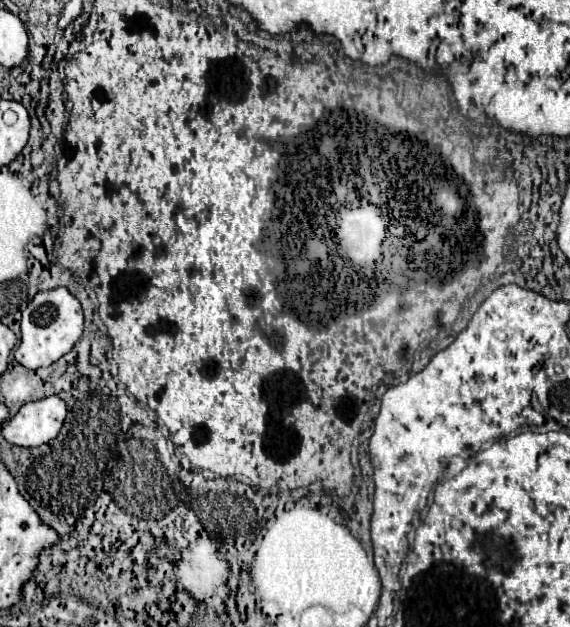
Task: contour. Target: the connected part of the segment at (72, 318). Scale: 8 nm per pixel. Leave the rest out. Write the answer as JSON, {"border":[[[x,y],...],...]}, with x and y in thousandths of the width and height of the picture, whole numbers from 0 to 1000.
{"border":[[[116,458],[67,467],[39,499],[39,512],[35,512],[39,547],[25,560],[25,576],[46,589],[88,585],[130,553],[130,547],[144,534],[144,515],[147,509],[144,509],[140,483]]]}

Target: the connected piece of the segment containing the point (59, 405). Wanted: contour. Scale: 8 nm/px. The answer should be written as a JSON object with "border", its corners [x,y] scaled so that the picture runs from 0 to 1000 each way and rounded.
{"border":[[[98,630],[70,640],[53,640],[39,646],[35,656],[4,678],[4,694],[21,710],[77,710],[98,697],[116,659],[116,643]]]}

